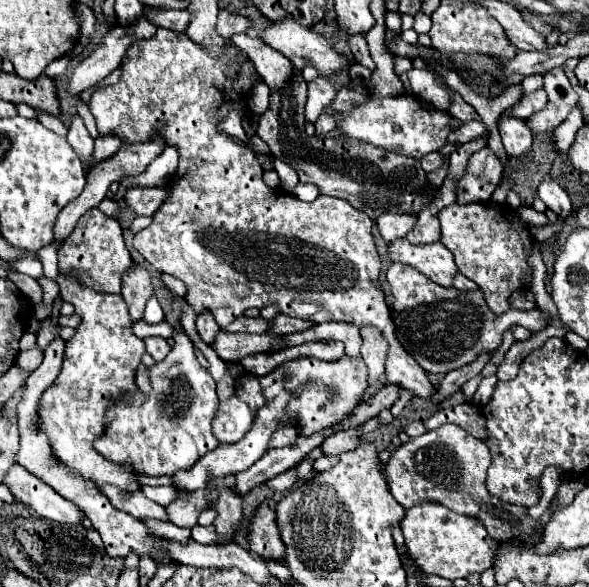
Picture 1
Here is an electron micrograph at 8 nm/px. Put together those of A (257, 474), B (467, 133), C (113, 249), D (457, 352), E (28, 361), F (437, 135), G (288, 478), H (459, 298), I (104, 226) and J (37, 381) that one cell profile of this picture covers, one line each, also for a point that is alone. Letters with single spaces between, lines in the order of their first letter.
A
B
C I
D H
E
F
G
J

